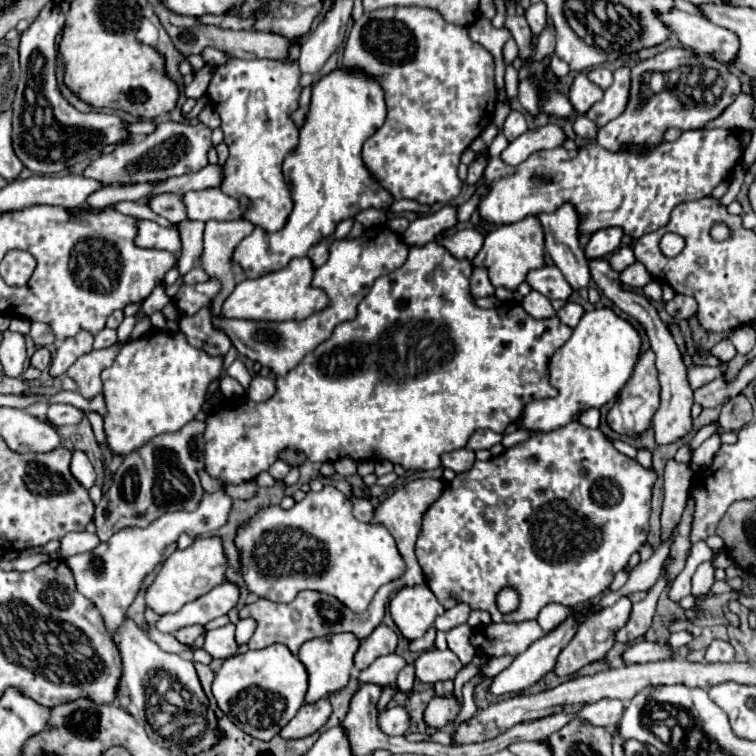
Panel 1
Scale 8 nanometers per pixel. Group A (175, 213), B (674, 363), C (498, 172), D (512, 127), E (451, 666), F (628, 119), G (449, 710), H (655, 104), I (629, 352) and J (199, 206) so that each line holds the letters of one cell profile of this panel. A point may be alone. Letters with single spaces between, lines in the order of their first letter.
A
B
C
D
E
F H
G
I
J

